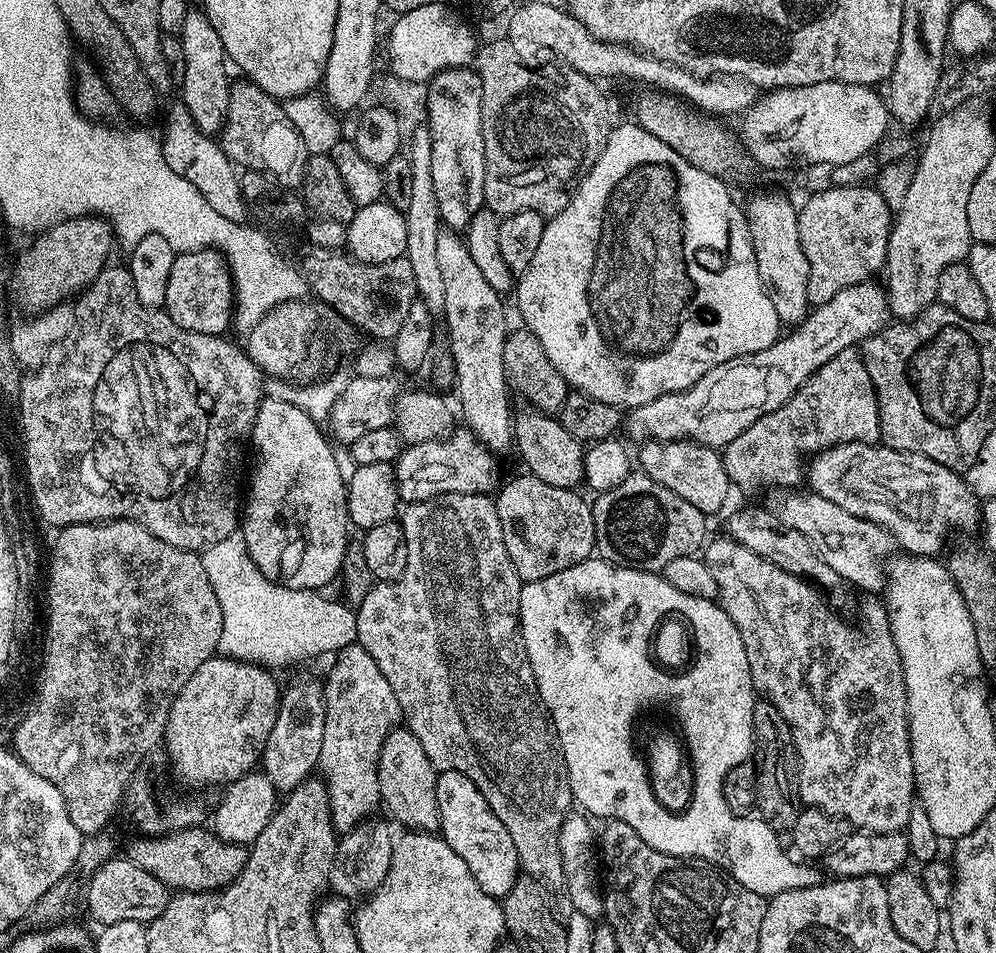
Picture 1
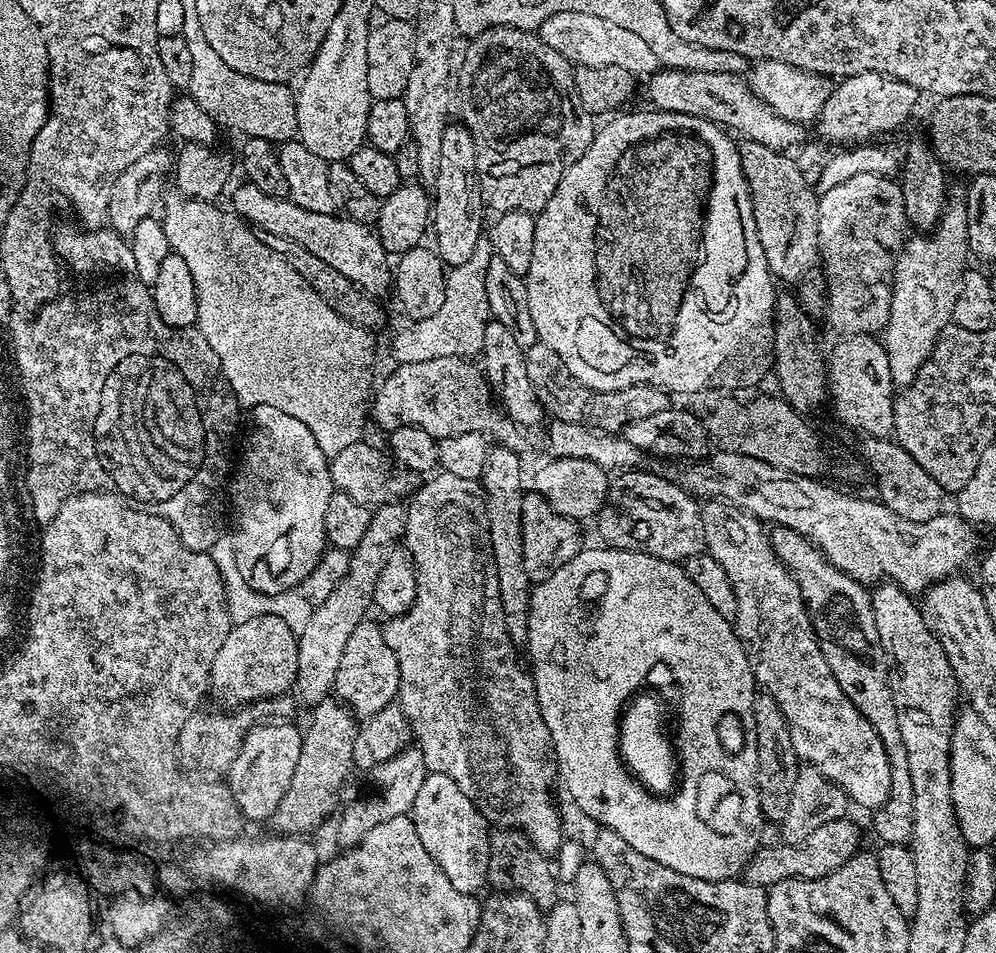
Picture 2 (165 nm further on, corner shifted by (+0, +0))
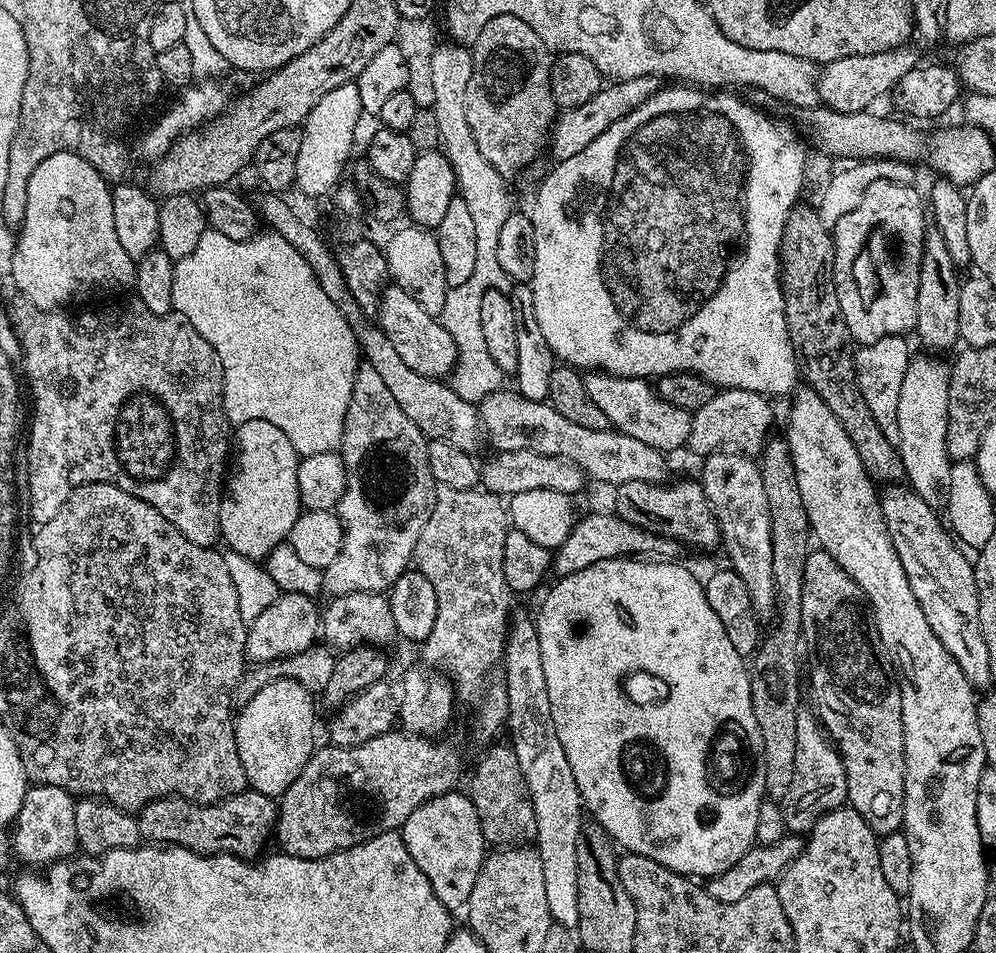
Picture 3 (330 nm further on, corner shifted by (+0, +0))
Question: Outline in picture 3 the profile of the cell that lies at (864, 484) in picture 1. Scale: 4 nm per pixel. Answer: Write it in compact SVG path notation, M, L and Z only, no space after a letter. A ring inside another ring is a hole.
M725 388L717 391L706 406L692 413L690 438L687 447L697 458L703 458L712 452L728 449L753 458L759 457L769 439L772 428L772 408L769 397L760 392L751 392L741 388Z

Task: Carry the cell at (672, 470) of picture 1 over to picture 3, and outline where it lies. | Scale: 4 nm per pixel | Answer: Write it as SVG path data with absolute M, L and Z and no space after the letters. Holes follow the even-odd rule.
M599 370L585 371L583 378L586 394L590 394L593 402L598 402L615 431L630 438L638 438L638 442L646 442L646 446L665 454L676 452L687 445L692 413L678 406L670 406L670 402L663 400L647 379L639 376L615 376Z

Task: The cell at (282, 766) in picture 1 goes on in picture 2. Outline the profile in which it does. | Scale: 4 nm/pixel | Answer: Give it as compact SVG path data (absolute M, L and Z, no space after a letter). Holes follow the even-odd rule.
M403 503L379 505L372 513L366 534L362 534L362 542L351 549L349 572L326 602L313 607L307 622L299 629L298 674L294 688L303 703L305 700L309 706L315 706L333 695L338 666L342 666L342 650L346 650L350 634L354 634L359 624L365 623L367 616L364 615L368 607L373 607L372 595L378 586L382 566L386 566L386 558L390 558L392 551L401 547L407 522L408 513Z

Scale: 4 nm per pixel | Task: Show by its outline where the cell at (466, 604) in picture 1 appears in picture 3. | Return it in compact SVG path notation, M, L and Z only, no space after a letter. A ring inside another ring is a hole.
M437 487L436 501L426 526L418 538L415 567L434 586L438 598L438 618L434 618L434 630L430 638L422 641L423 663L432 670L443 670L454 678L455 694L461 701L476 707L476 728L484 742L491 741L499 728L505 727L508 719L508 699L503 679L496 678L492 684L492 671L501 667L504 658L504 642L510 627L508 616L508 583L502 570L502 546L506 546L506 534L510 527L506 504L495 492L481 490L450 490Z

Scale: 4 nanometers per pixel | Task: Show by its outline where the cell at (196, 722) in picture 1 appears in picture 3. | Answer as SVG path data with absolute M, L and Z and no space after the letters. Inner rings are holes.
M281 591L266 610L255 613L248 624L245 657L252 664L270 662L298 654L317 643L322 632L322 608L311 596Z

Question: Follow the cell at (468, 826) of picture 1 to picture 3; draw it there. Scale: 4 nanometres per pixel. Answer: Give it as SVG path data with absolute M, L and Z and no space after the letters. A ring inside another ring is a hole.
M453 790L430 798L406 818L402 835L410 858L414 858L418 870L430 878L430 886L434 886L438 900L449 910L463 909L470 898L470 890L474 890L474 882L478 882L486 855L486 841L471 795L464 793L463 796L460 790Z

